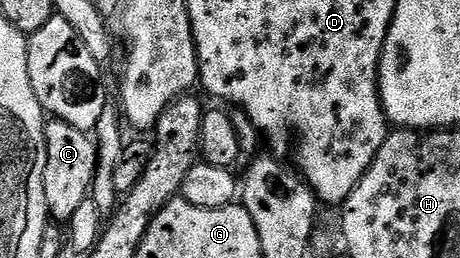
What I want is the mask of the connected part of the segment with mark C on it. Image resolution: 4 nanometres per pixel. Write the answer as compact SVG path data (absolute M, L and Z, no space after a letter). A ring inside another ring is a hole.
M52 118L44 123L46 136L46 172L42 172L42 188L46 188L46 204L49 215L57 223L67 224L74 211L92 193L92 181L96 175L98 151L96 139L89 131L74 128L62 120Z

